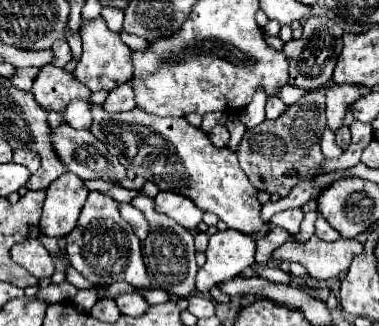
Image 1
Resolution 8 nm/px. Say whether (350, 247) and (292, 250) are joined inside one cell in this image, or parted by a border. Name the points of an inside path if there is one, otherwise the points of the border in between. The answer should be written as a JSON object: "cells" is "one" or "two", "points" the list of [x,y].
{"cells":"one","points":[[322,262]]}

